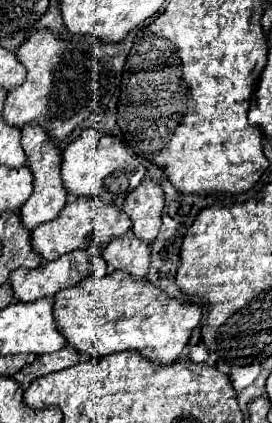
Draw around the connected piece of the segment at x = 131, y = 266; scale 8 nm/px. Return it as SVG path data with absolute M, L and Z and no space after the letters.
M136 236L112 240L104 250L104 260L112 270L124 270L132 278L144 278L150 266L150 246Z

